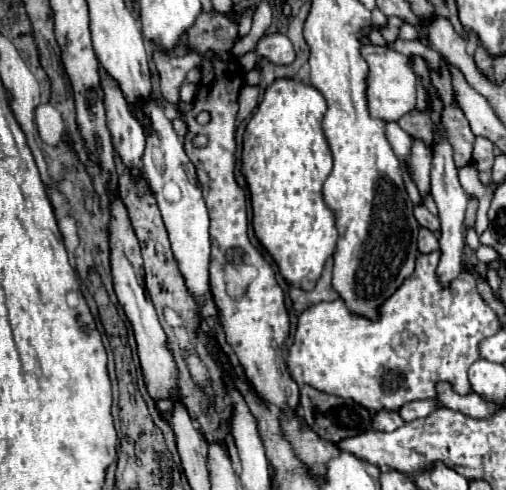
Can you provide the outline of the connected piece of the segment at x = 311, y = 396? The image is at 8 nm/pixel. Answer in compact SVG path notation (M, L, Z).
M310 385L300 387L298 415L306 419L306 423L310 425L310 429L314 433L318 433L324 441L330 441L330 443L338 443L346 437L354 437L354 435L360 435L360 433L372 429L372 415L370 415L368 409L360 407L352 399L342 399L338 395L328 395L328 393L322 393L322 391L318 391Z

